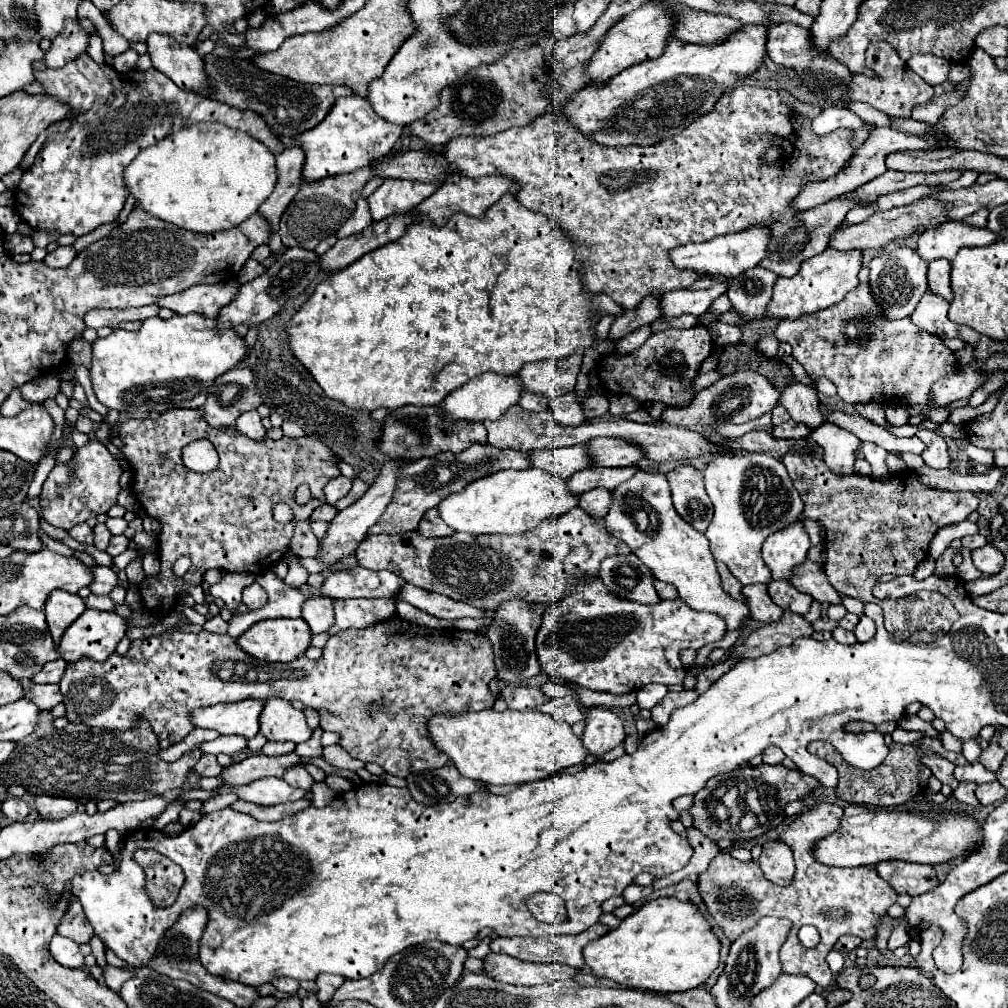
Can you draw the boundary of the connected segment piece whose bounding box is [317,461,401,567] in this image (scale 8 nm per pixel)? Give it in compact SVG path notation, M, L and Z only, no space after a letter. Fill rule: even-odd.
M387 461L381 469L381 475L379 479L375 481L375 485L353 505L349 505L347 509L339 511L333 521L329 521L329 529L325 533L325 537L319 541L319 553L317 553L317 559L325 565L325 567L333 567L337 565L341 559L349 557L355 553L357 545L363 541L363 537L367 535L369 527L377 523L377 519L383 515L385 507L389 505L391 501L391 495L393 495L393 489L395 489L395 481L397 481L397 469L401 467L401 463L391 463Z

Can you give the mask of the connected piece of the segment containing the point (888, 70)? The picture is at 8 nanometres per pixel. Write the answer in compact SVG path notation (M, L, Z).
M871 43L867 49L867 67L875 73L875 77L867 77L867 75L854 73L853 81L849 84L848 100L863 101L869 103L871 107L893 115L893 117L911 117L913 107L925 105L927 101L931 101L933 97L933 87L927 85L919 75L915 75L905 61L899 59L897 53L893 53L893 49L885 43Z

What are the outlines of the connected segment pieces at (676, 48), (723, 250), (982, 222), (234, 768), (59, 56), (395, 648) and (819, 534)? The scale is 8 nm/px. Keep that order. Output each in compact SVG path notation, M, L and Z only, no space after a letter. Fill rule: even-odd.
M765 21L741 27L725 37L723 43L715 45L681 43L671 37L661 57L621 71L603 87L585 87L565 105L563 113L585 135L607 147L659 143L665 137L681 133L697 117L709 113L721 97L721 91L753 75L763 65L769 25L771 23Z
M751 227L745 229L741 233L733 233L733 235L725 235L719 239L711 239L705 243L687 243L683 247L675 247L673 251L669 251L669 259L677 269L689 269L695 273L709 273L709 275L723 275L723 277L735 277L741 275L743 271L757 267L757 263L761 259L765 259L767 255L767 243L769 243L769 235L771 229L765 227Z
M979 209L979 211L975 211L973 215L965 217L963 221L969 223L969 225L975 225L975 227L985 227L985 225L987 225L987 217L989 217L989 211L987 211L987 209Z
M287 753L279 757L249 755L241 763L225 767L219 779L223 779L223 785L229 785L229 787L243 787L263 777L283 777L285 767L295 763L301 763L301 757L297 757L295 753Z
M77 21L67 23L65 31L61 31L61 35L57 35L57 39L51 41L51 49L43 57L45 67L59 69L59 67L63 67L63 63L81 55L87 49L87 37L89 35L85 31L81 31Z
M391 617L367 629L349 629L331 635L319 661L297 657L291 663L259 661L241 651L241 647L229 635L215 635L207 631L173 631L131 641L131 647L125 655L115 653L103 663L93 659L79 659L77 663L69 663L59 681L59 687L69 723L85 723L89 727L109 731L129 731L137 729L139 721L145 719L157 735L161 749L179 743L191 733L193 725L189 723L189 711L195 707L237 703L243 699L267 699L273 695L287 701L301 701L303 705L309 705L321 713L321 729L341 735L339 743L351 757L363 763L377 763L389 775L407 777L409 773L441 769L449 763L449 757L429 737L429 719L435 715L457 715L469 709L491 709L495 699L491 697L487 685L495 677L497 669L493 663L493 651L485 635L457 629L451 629L451 633L449 629L433 631L427 627L419 627L417 633L417 625L399 617Z
M803 519L805 527L807 527L807 533L811 537L811 545L821 545L823 543L823 527L815 521L809 521L809 519Z

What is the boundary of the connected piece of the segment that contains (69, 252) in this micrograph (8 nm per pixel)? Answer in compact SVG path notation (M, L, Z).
M57 247L53 253L47 253L43 263L47 267L57 269L57 267L67 267L75 257L77 257L77 253L73 251L73 247Z

